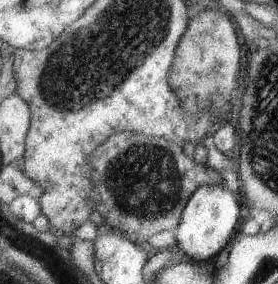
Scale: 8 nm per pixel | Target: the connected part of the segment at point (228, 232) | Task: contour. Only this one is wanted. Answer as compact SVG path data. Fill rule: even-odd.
M204 185L199 188L184 209L182 223L178 225L177 247L189 260L194 260L201 263L201 267L208 268L209 259L213 259L225 247L229 247L237 231L237 223L241 219L241 204L242 199L239 194L225 186Z

